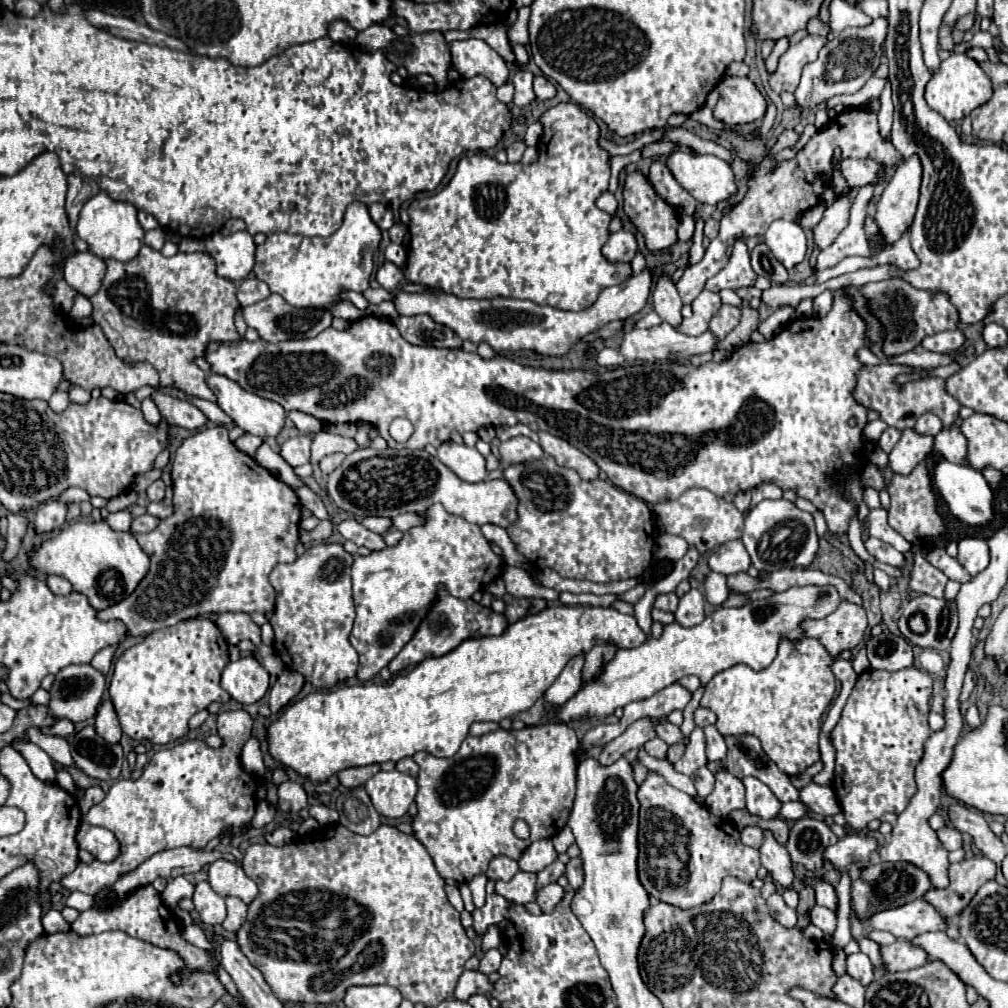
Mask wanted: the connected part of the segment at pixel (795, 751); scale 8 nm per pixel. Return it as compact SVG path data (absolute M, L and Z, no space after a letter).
M805 638L799 642L781 640L779 654L773 664L761 672L753 672L745 664L737 664L729 670L723 670L711 678L705 686L705 694L701 698L701 708L709 708L717 714L717 730L723 736L741 736L755 734L761 740L765 754L789 776L803 772L807 766L819 760L819 732L821 732L821 716L831 704L835 696L835 676L831 674L833 658L827 654L821 642L815 638Z

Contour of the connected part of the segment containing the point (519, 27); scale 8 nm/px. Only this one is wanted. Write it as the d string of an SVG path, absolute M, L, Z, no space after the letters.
M529 6L519 8L517 22L509 28L509 40L511 40L511 44L525 44L525 42L529 40L529 36L527 36L529 16L531 16L531 8L529 8Z

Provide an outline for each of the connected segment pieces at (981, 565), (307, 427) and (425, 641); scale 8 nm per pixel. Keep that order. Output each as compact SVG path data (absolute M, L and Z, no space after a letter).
M963 538L959 542L959 554L957 560L961 566L971 574L979 574L989 564L989 546L983 538Z
M289 412L289 418L293 420L293 424L301 434L315 434L323 430L323 424L305 412Z
M447 590L439 592L437 602L431 606L427 618L421 622L415 636L405 644L405 648L389 662L391 674L403 672L409 666L415 666L417 662L423 662L425 658L437 658L441 654L449 654L449 650L457 648L465 638L475 636L499 636L507 626L507 620L503 614L495 614L491 608L483 608L481 604L473 600L459 600L453 598Z

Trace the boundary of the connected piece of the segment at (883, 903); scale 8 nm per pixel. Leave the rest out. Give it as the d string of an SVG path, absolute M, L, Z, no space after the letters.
M879 862L879 864L867 866L861 872L859 880L855 880L851 884L851 900L853 900L853 906L859 912L861 920L865 920L869 914L873 914L877 910L897 908L897 906L903 906L907 902L917 900L929 888L931 888L929 876L921 868L917 868L909 862Z

